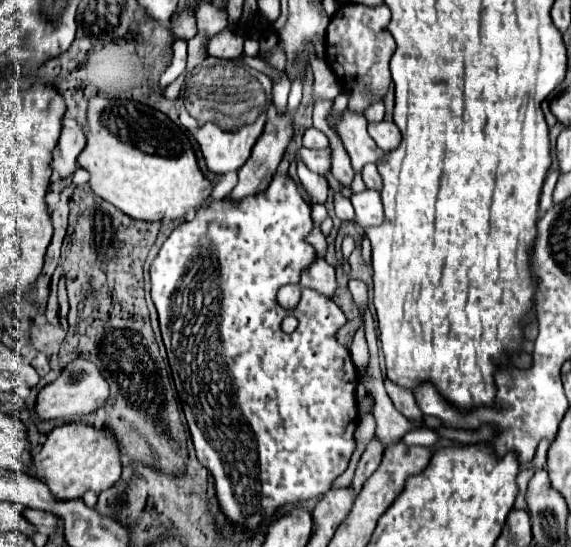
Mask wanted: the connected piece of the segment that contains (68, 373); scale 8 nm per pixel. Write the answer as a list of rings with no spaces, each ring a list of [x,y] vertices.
[[[75,359],[61,371],[61,375],[51,385],[45,385],[39,391],[37,415],[41,419],[77,421],[83,415],[89,415],[89,413],[97,411],[107,401],[107,397],[109,397],[109,385],[103,379],[103,375],[97,369],[97,365],[87,361],[87,359]]]

